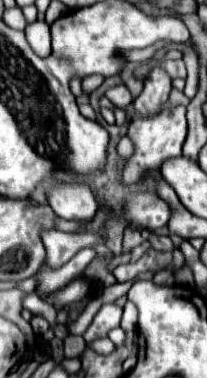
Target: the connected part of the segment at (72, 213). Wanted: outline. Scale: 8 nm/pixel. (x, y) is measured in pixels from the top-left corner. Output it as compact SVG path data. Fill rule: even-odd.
M59 185L49 191L49 205L55 215L71 221L91 221L97 211L97 201L87 185Z

